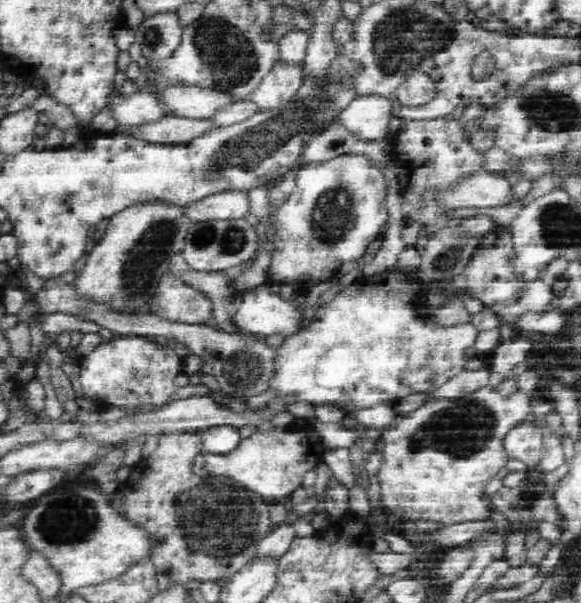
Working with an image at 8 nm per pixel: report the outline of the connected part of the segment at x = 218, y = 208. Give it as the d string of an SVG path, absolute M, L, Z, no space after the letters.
M226 189L190 205L188 216L202 219L236 219L252 213L251 189Z

